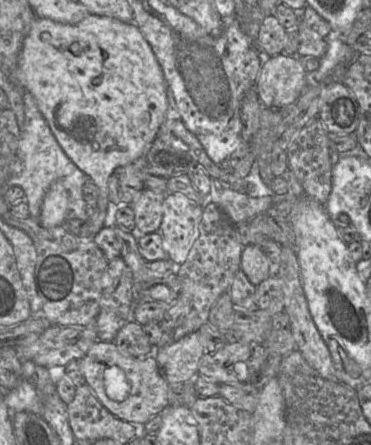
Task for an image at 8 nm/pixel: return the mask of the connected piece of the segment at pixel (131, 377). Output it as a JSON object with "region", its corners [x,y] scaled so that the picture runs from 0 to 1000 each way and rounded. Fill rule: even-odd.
{"region":[[[259,766],[213,811],[216,831],[235,863],[275,910],[313,939],[375,962],[399,944],[437,928],[456,912],[456,863],[415,798],[356,802],[318,784],[307,769]]]}

